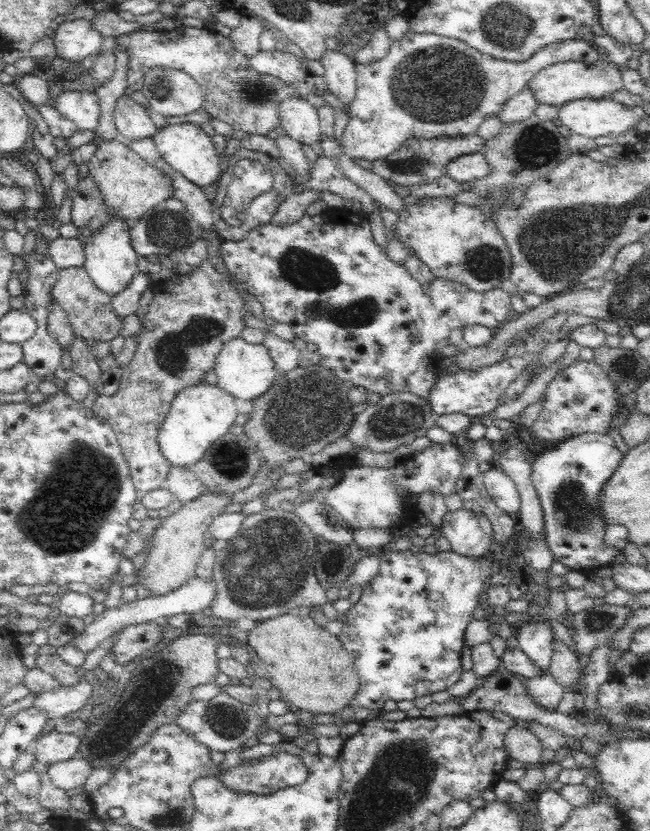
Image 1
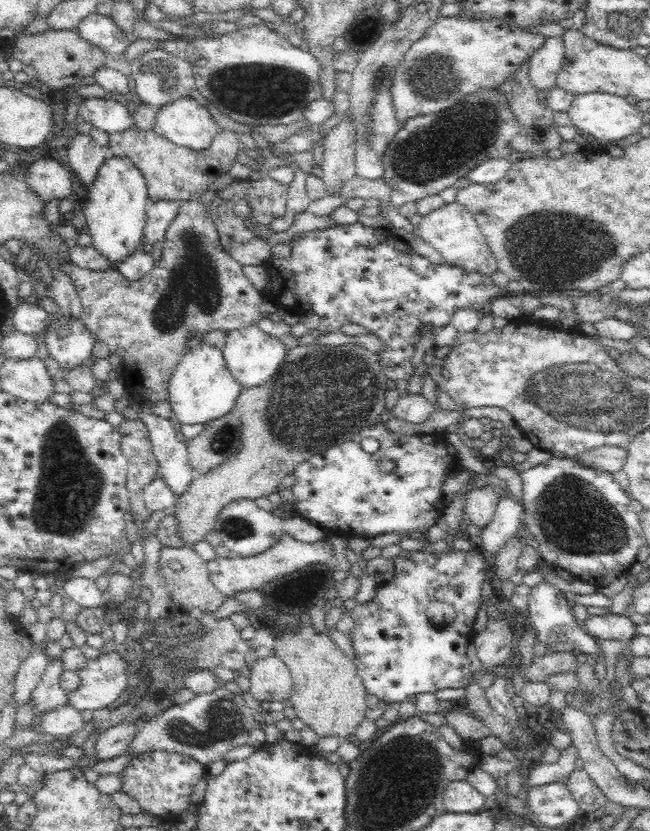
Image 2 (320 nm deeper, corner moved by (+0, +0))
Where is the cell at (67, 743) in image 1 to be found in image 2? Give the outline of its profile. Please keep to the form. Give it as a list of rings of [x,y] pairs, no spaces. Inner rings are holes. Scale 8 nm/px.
[[[71,704],[58,705],[44,712],[39,719],[43,732],[50,736],[70,736],[84,726],[83,716]]]

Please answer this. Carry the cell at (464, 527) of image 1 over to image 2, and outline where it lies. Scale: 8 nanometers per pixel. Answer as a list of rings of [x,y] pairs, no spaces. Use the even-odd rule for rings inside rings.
[[[486,484],[482,488],[472,489],[467,495],[463,519],[478,524],[478,528],[484,528],[489,520],[492,520],[499,498],[498,486],[495,484]]]

